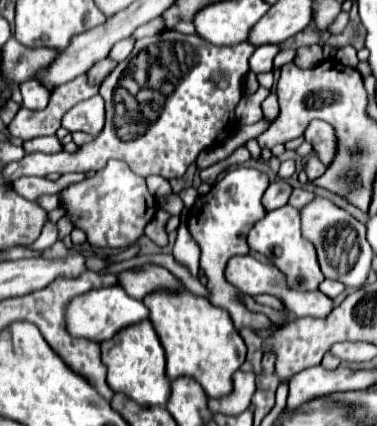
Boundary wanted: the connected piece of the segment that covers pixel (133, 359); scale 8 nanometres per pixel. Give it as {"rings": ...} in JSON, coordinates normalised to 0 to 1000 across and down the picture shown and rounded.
{"rings":[[[393,749],[345,763],[292,800],[271,805],[271,852],[286,866],[281,899],[297,918],[318,918],[371,951],[440,951],[451,927],[451,894],[440,885],[435,819]]]}

